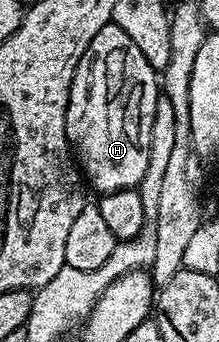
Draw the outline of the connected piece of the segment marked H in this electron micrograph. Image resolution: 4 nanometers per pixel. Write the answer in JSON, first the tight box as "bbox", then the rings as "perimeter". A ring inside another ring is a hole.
{"bbox":[66,24,158,194],"perimeter":[[[108,24],[90,39],[90,47],[82,55],[74,71],[68,96],[66,135],[68,144],[78,158],[83,176],[97,189],[97,194],[113,193],[122,189],[135,189],[146,174],[150,158],[151,127],[154,126],[155,103],[158,96],[158,73],[152,69],[137,44],[122,28]]]}

